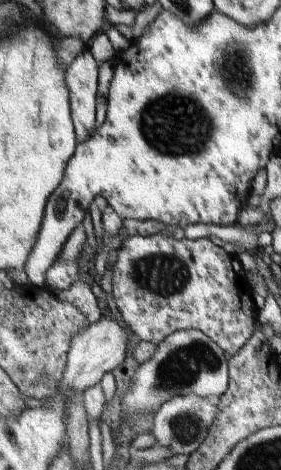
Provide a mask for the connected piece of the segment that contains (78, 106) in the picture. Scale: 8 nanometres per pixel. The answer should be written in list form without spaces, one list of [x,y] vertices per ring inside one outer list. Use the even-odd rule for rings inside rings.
[[[86,50],[66,70],[68,91],[71,93],[71,116],[79,140],[89,139],[96,130],[96,90],[98,64]]]

